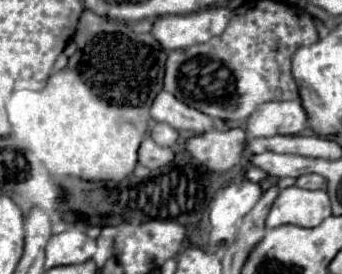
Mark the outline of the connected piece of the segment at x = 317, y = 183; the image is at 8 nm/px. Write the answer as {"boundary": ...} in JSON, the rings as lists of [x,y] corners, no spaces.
{"boundary":[[[305,174],[305,176],[299,176],[295,182],[295,186],[305,188],[305,190],[319,190],[319,188],[323,188],[323,184],[325,184],[325,180],[319,174]]]}

